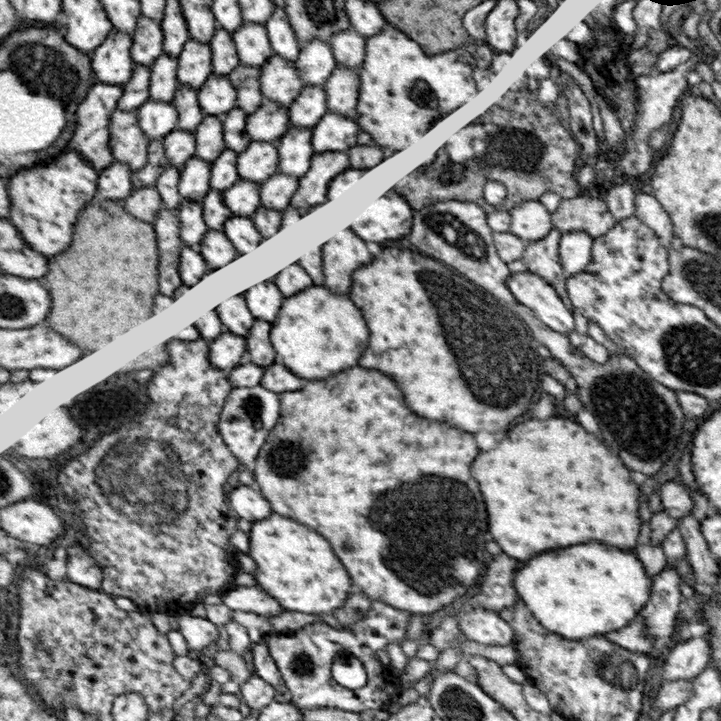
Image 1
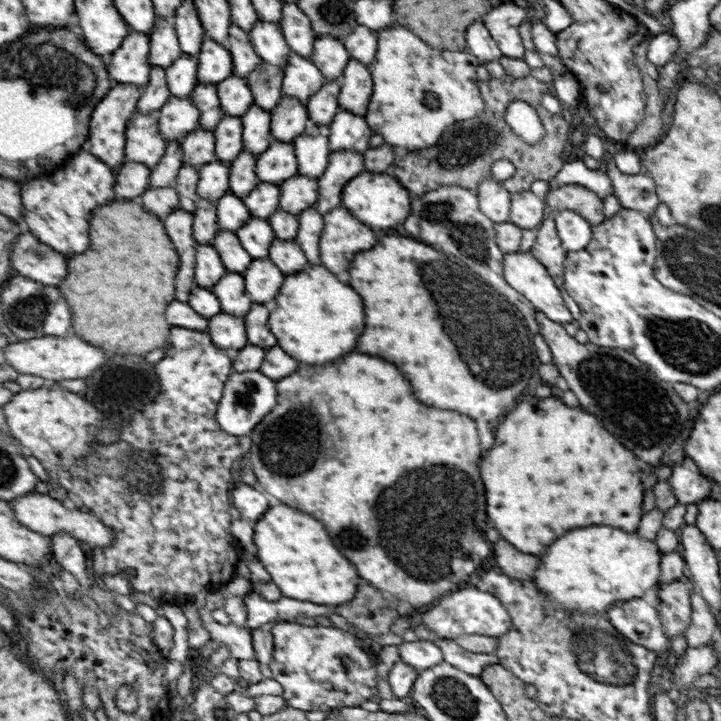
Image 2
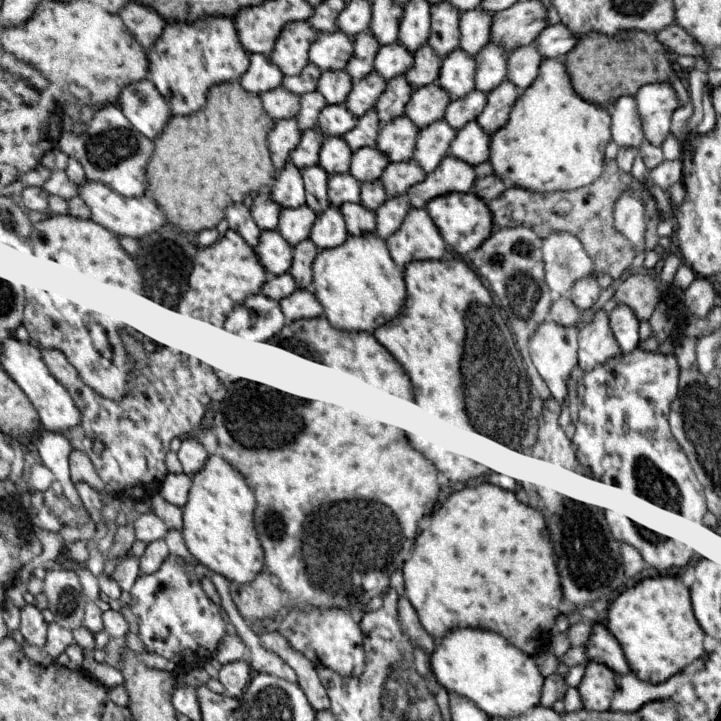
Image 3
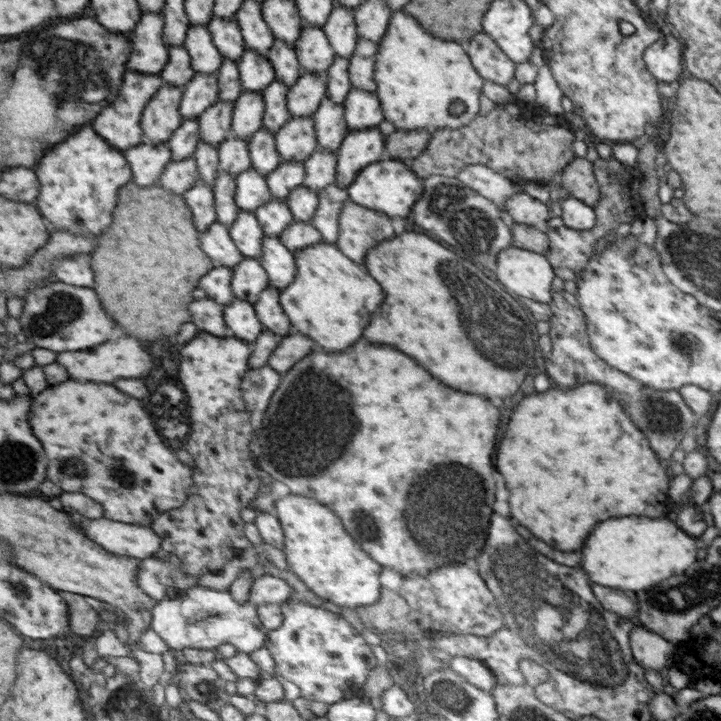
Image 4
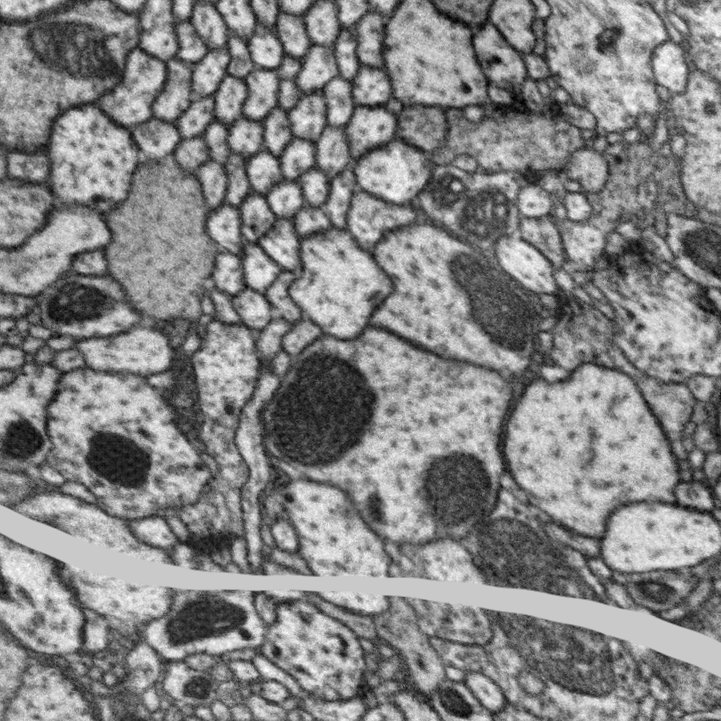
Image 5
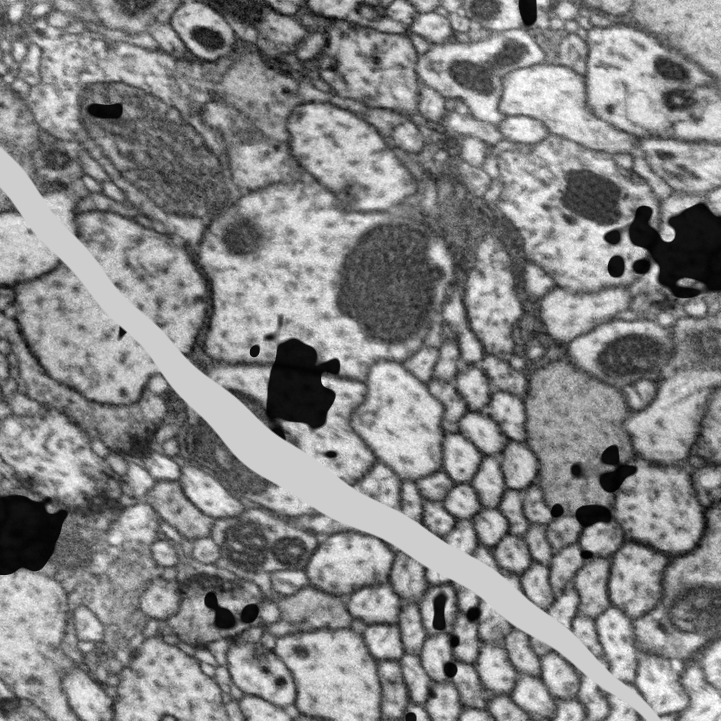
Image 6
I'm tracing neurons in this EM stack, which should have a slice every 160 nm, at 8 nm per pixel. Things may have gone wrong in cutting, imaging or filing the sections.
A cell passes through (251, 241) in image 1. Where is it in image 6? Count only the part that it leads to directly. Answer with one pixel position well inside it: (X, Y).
(461, 503)

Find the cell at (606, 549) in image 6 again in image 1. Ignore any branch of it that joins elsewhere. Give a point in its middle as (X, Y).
(116, 183)

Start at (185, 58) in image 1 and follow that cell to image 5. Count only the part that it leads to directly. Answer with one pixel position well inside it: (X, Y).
(235, 7)

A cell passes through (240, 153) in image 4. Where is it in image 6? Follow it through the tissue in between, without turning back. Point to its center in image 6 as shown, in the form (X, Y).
(511, 555)

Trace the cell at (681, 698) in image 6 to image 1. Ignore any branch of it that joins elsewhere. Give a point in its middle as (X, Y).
(89, 25)

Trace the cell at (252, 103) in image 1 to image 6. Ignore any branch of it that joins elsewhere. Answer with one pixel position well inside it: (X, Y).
(463, 678)

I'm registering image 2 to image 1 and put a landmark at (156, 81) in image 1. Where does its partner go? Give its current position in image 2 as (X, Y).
(164, 91)

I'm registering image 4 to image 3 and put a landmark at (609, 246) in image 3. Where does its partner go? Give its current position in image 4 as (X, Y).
(527, 163)

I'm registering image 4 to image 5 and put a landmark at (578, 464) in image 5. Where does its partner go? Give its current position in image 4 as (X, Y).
(576, 476)

